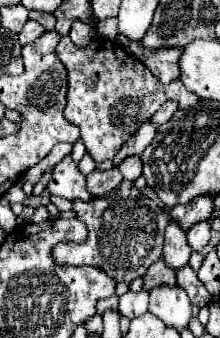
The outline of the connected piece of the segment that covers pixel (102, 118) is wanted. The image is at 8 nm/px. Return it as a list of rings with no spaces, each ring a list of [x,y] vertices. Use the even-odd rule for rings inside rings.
[[[62,36],[56,54],[68,70],[68,104],[64,108],[64,118],[80,128],[80,140],[94,162],[112,160],[122,144],[142,122],[150,120],[166,100],[178,102],[180,108],[194,108],[200,102],[200,98],[178,80],[164,86],[128,50],[102,36],[86,48],[78,48],[68,36]]]

